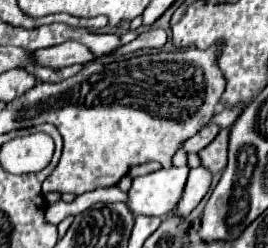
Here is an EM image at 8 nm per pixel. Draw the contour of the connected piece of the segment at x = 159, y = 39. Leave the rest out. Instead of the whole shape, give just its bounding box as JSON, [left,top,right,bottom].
[112,28,166,56]

